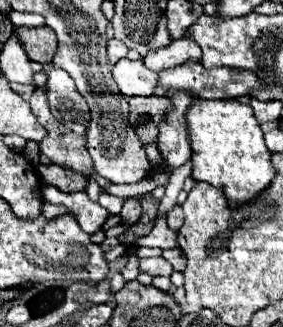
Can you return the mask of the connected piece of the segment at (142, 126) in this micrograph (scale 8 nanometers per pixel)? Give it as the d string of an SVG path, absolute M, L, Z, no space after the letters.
M133 96L131 106L131 126L143 144L155 144L159 136L159 124L171 108L167 96Z

